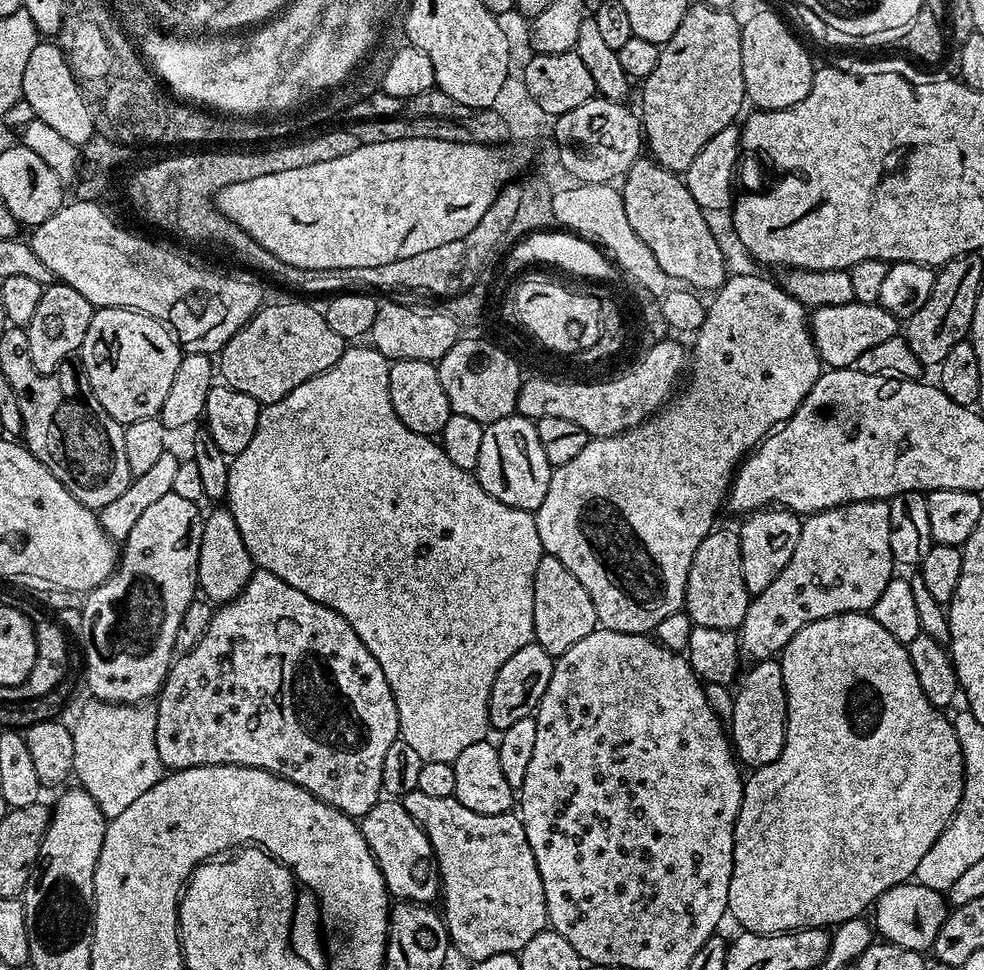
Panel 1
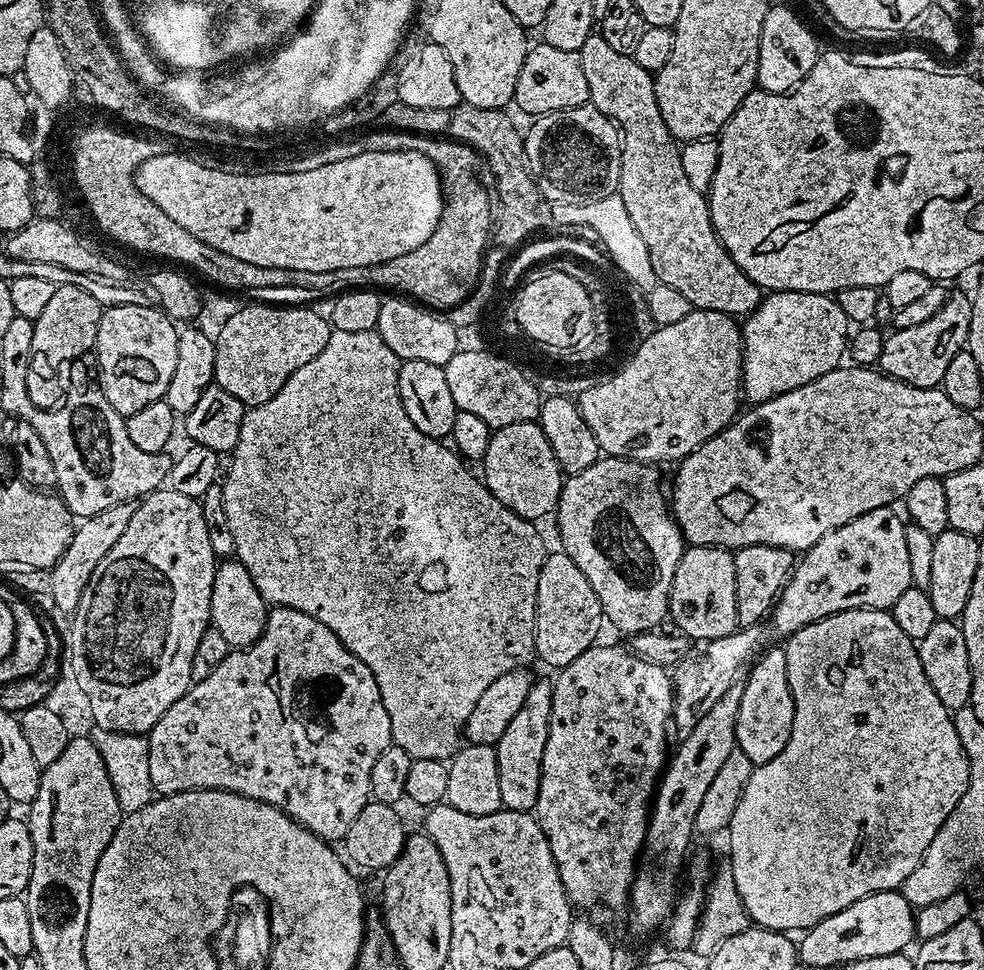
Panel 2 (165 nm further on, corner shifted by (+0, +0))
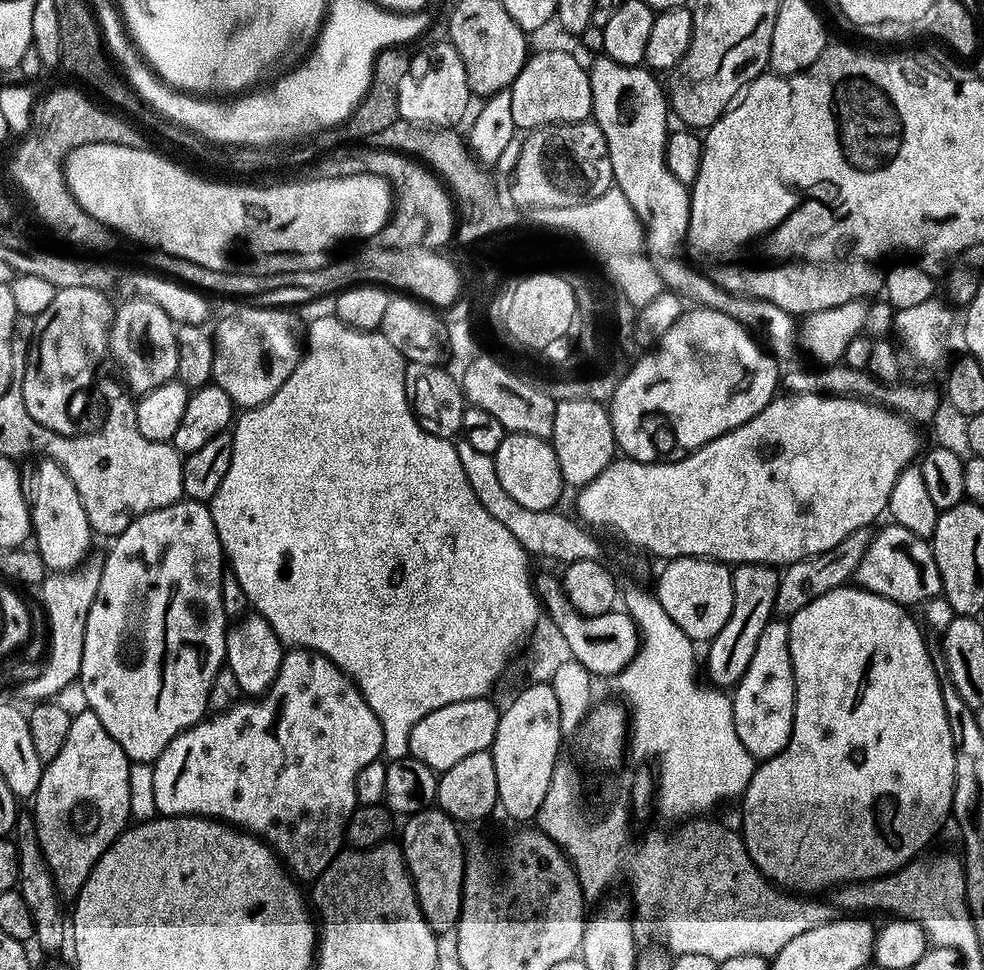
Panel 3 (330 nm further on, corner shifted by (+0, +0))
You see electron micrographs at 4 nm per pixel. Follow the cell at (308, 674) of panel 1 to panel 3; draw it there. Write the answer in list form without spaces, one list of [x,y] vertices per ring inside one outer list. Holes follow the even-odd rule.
[[[308,648],[285,651],[282,666],[267,692],[259,698],[244,698],[241,701],[241,704],[236,704],[233,708],[218,713],[217,716],[209,715],[196,723],[193,728],[180,732],[174,738],[174,742],[170,742],[166,750],[162,750],[160,757],[152,764],[154,806],[160,816],[207,816],[209,820],[218,820],[231,827],[251,832],[252,835],[260,837],[280,857],[283,867],[293,877],[301,881],[302,879],[308,880],[307,882],[315,881],[316,877],[327,870],[332,859],[339,856],[345,847],[348,819],[358,807],[356,802],[358,774],[366,766],[370,766],[370,762],[381,759],[384,751],[382,726],[374,710],[370,710],[366,698],[356,688],[356,683],[334,662],[330,662],[330,658],[311,652]]]

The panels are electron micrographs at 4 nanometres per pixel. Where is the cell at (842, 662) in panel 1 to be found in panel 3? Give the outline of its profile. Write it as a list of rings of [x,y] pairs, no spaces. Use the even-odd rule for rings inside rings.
[[[845,586],[845,587],[842,587],[842,588],[835,588],[835,589],[834,589],[834,590],[830,590],[830,591],[829,591],[829,592],[827,592],[827,593],[826,593],[826,594],[822,594],[822,595],[821,595],[821,596],[819,596],[819,597],[818,597],[818,598],[814,598],[814,602],[810,602],[810,603],[809,603],[809,604],[807,604],[807,605],[806,605],[806,606],[802,606],[802,610],[798,610],[798,611],[797,611],[797,612],[795,612],[795,613],[794,613],[794,614],[793,614],[793,616],[792,616],[792,617],[790,617],[790,619],[789,619],[789,620],[788,620],[788,629],[789,629],[789,630],[790,630],[790,658],[791,658],[791,659],[792,659],[792,665],[793,665],[793,666],[794,666],[794,682],[795,682],[795,683],[796,683],[796,709],[795,709],[795,710],[794,710],[794,726],[793,726],[793,727],[792,727],[792,733],[791,733],[791,734],[790,734],[790,742],[789,742],[789,743],[788,743],[788,745],[787,745],[787,746],[785,746],[785,748],[783,748],[783,749],[782,749],[782,751],[781,751],[781,752],[779,752],[779,753],[778,753],[778,755],[776,755],[776,756],[775,756],[775,757],[774,757],[774,758],[770,758],[770,759],[769,759],[769,760],[766,760],[766,761],[763,761],[763,763],[761,763],[761,764],[760,764],[760,765],[759,765],[759,767],[757,767],[757,770],[756,770],[756,773],[755,773],[755,774],[753,774],[753,776],[752,776],[752,780],[751,780],[751,782],[750,782],[750,783],[748,783],[748,789],[747,789],[747,790],[745,790],[745,791],[744,791],[744,795],[743,795],[743,797],[742,797],[742,803],[744,803],[744,812],[745,812],[745,816],[744,816],[744,828],[743,828],[743,827],[742,827],[742,835],[743,835],[743,838],[744,838],[744,845],[745,845],[745,846],[746,846],[746,850],[747,850],[747,851],[748,851],[748,853],[749,853],[749,854],[750,854],[750,858],[751,858],[751,859],[752,859],[752,861],[754,861],[754,863],[756,863],[756,869],[758,869],[758,871],[760,871],[760,872],[761,872],[761,874],[762,874],[762,875],[763,875],[763,876],[765,876],[765,878],[767,878],[767,880],[771,880],[771,881],[772,881],[772,883],[773,883],[773,884],[775,884],[775,885],[777,885],[777,886],[779,886],[779,887],[780,887],[780,888],[781,888],[781,889],[784,889],[784,890],[795,890],[795,891],[796,891],[796,892],[797,892],[797,893],[800,893],[800,894],[816,894],[816,893],[819,893],[819,892],[816,892],[816,891],[818,891],[818,890],[819,890],[819,888],[824,888],[824,889],[823,889],[823,890],[828,890],[828,889],[831,889],[831,888],[832,888],[832,887],[833,887],[833,886],[835,886],[835,885],[838,885],[838,884],[843,884],[843,883],[845,883],[845,882],[851,882],[851,881],[854,881],[854,880],[874,880],[874,879],[876,879],[876,877],[878,877],[878,876],[887,876],[887,875],[888,875],[888,873],[890,873],[890,872],[894,872],[894,871],[896,871],[896,869],[897,869],[897,868],[903,868],[903,867],[904,867],[904,865],[905,865],[905,864],[907,864],[907,863],[909,863],[909,862],[912,862],[912,861],[915,861],[915,860],[916,860],[916,859],[917,859],[917,857],[919,857],[919,856],[916,856],[916,855],[918,855],[918,854],[919,854],[919,852],[920,852],[920,851],[922,851],[922,850],[923,850],[923,848],[924,848],[924,847],[926,847],[926,846],[927,846],[927,844],[928,844],[928,843],[930,843],[930,842],[931,842],[931,840],[932,840],[932,839],[934,839],[934,838],[935,838],[935,836],[936,836],[936,831],[938,831],[938,830],[939,830],[939,828],[940,828],[940,827],[942,827],[942,826],[943,826],[943,824],[944,824],[944,819],[945,819],[945,820],[946,820],[946,821],[947,821],[947,820],[948,820],[948,819],[949,819],[949,816],[950,816],[950,813],[951,813],[951,811],[952,811],[952,795],[953,795],[953,794],[954,794],[954,782],[955,782],[955,774],[954,774],[954,740],[953,740],[953,738],[951,738],[951,730],[950,730],[950,722],[948,722],[948,721],[947,721],[947,714],[946,714],[946,708],[945,708],[945,706],[944,706],[944,705],[943,705],[943,698],[942,698],[942,690],[941,690],[941,689],[940,689],[940,683],[941,683],[941,681],[942,681],[942,677],[940,677],[940,675],[939,675],[939,674],[937,674],[937,673],[936,673],[936,672],[935,672],[935,670],[934,670],[934,662],[933,662],[933,661],[932,661],[932,660],[931,660],[931,656],[930,656],[930,654],[929,654],[929,653],[928,653],[928,640],[927,640],[927,639],[926,639],[926,636],[923,636],[923,634],[922,634],[922,633],[920,633],[920,628],[921,628],[921,625],[920,625],[920,624],[919,624],[919,623],[918,623],[918,620],[917,620],[917,624],[918,624],[918,625],[916,625],[916,620],[915,620],[915,618],[914,618],[914,617],[912,617],[912,616],[911,616],[911,614],[910,614],[910,613],[908,613],[908,612],[911,612],[911,611],[909,611],[909,609],[908,609],[908,608],[907,608],[907,607],[905,607],[905,605],[902,605],[902,604],[895,604],[895,603],[894,603],[894,602],[893,602],[893,601],[892,601],[892,600],[891,600],[891,599],[890,599],[890,598],[882,598],[882,597],[881,597],[881,596],[879,596],[879,595],[878,595],[878,594],[874,594],[874,593],[873,593],[873,592],[868,592],[868,591],[866,591],[866,589],[865,589],[865,588],[861,588],[861,587],[859,587],[859,586]]]

